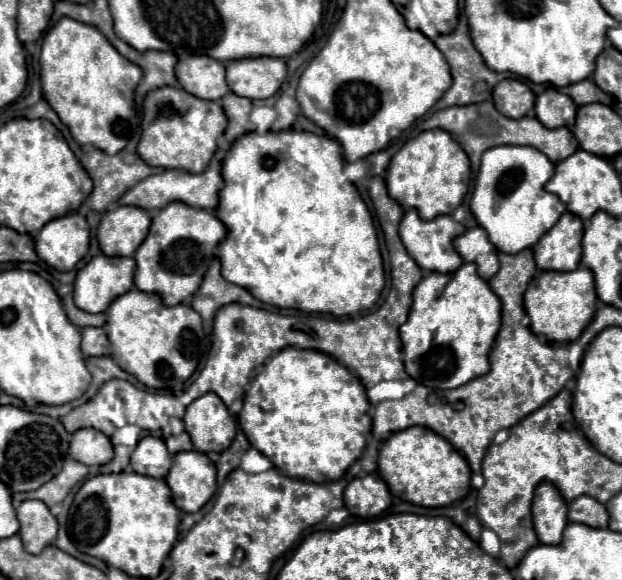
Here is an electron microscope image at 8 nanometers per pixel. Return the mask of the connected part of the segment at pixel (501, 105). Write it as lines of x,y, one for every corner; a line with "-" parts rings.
505,78
493,88
493,102
495,108
507,118
523,118
527,112
533,110
535,94
529,90
527,84
515,78

